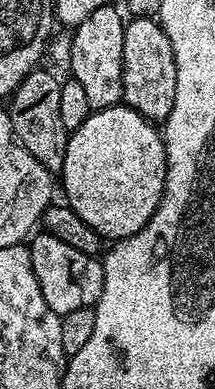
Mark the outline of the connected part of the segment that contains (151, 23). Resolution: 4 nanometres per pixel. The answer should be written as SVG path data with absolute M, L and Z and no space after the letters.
M151 16L132 17L124 27L122 43L124 60L123 104L138 111L153 123L167 121L174 107L174 95L178 87L178 67L174 63L174 51L170 39L160 26L159 20Z

